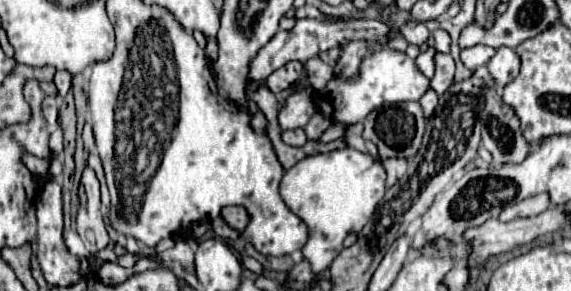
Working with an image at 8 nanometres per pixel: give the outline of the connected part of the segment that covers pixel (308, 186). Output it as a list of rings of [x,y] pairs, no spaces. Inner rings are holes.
[[[355,148],[307,156],[285,172],[281,198],[287,208],[309,226],[311,234],[303,246],[303,256],[315,274],[323,274],[331,266],[343,250],[343,240],[349,232],[359,232],[367,224],[385,190],[385,170],[381,162]]]

